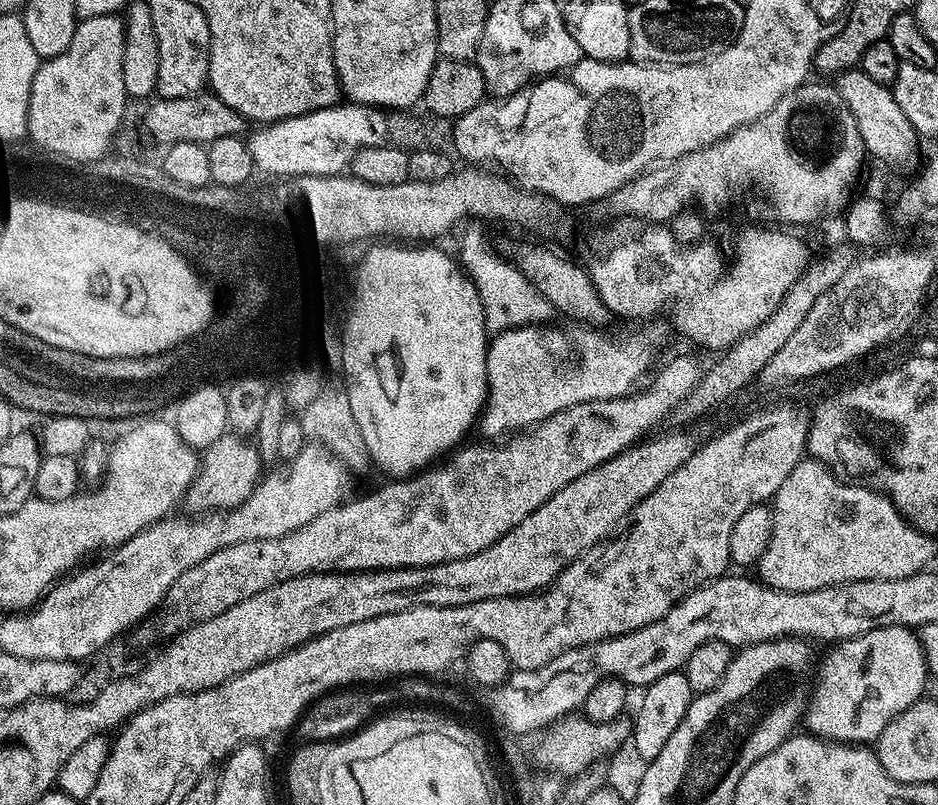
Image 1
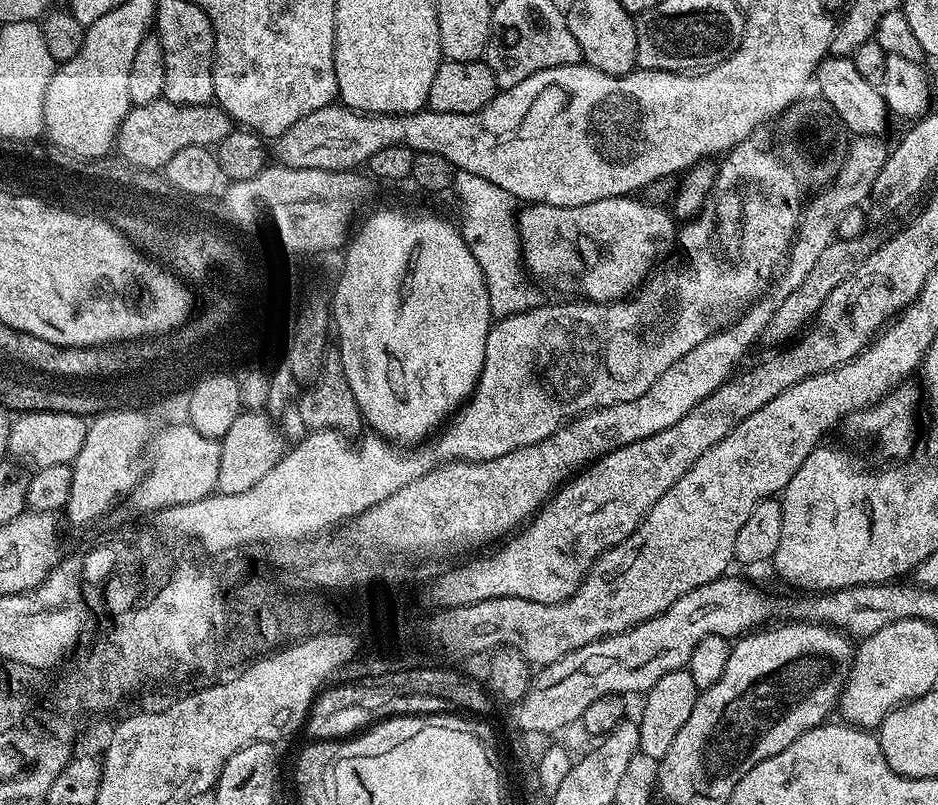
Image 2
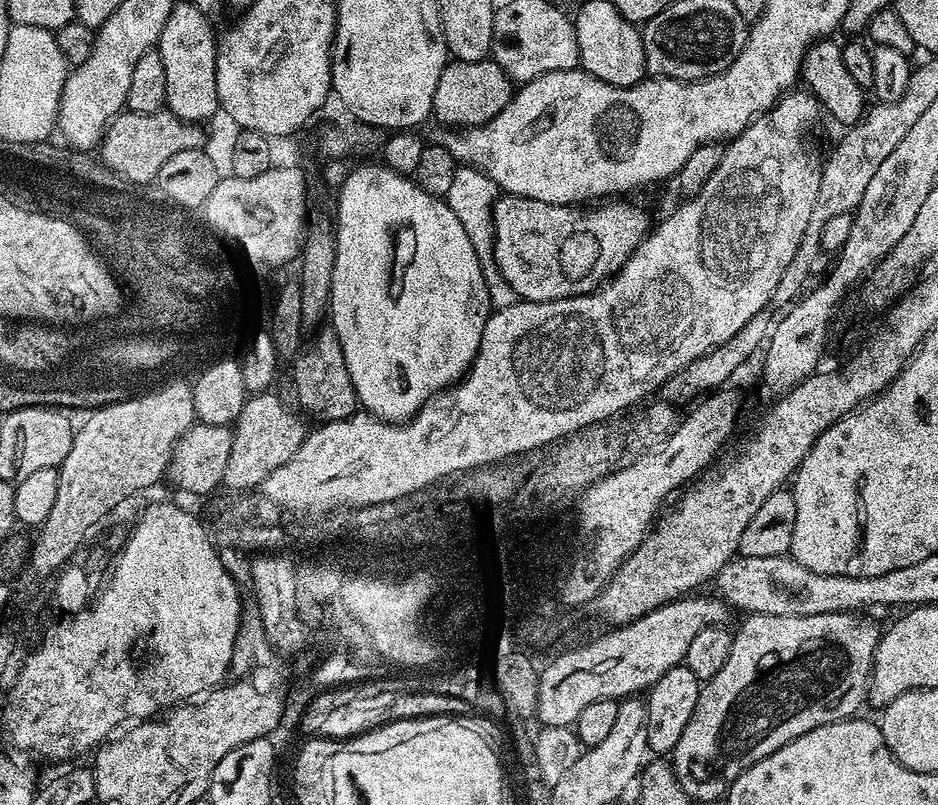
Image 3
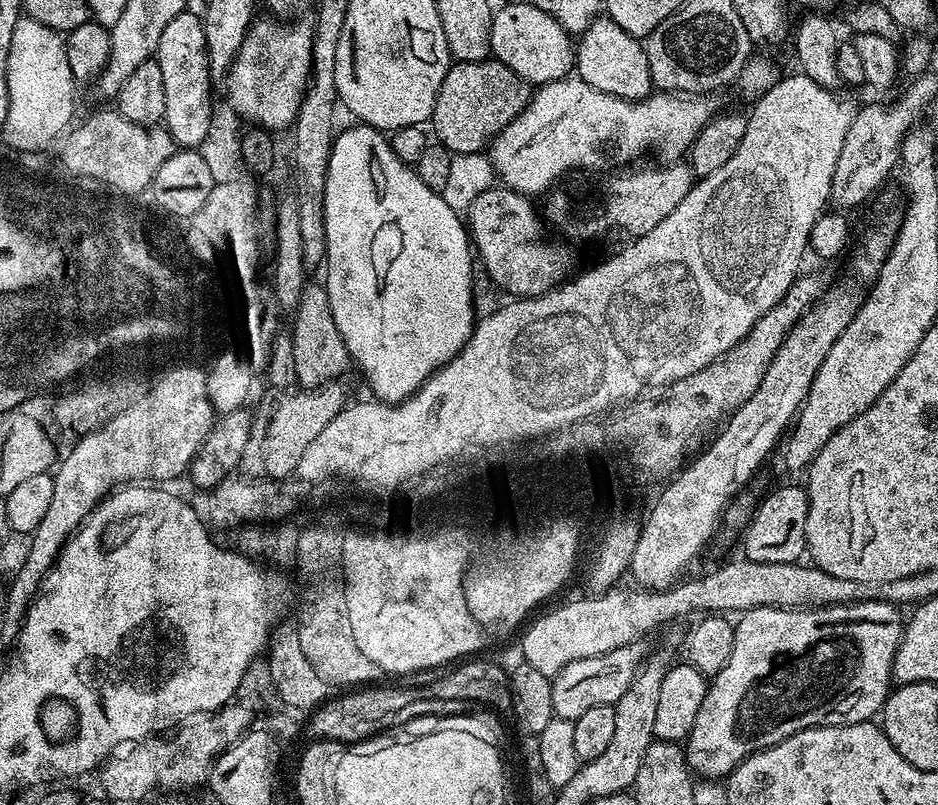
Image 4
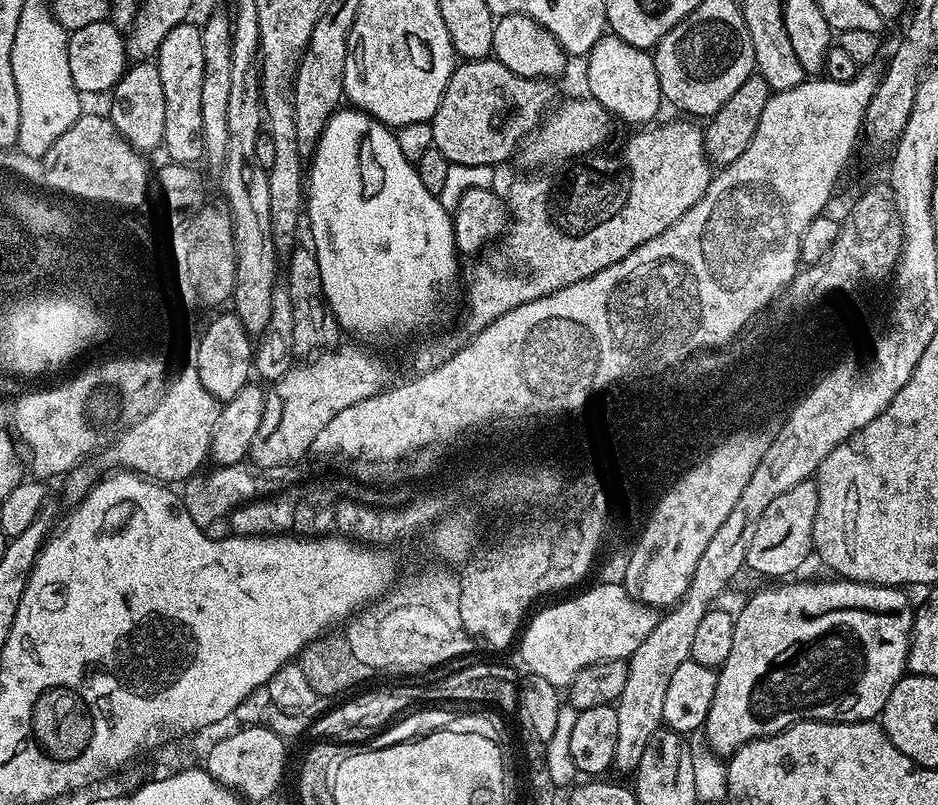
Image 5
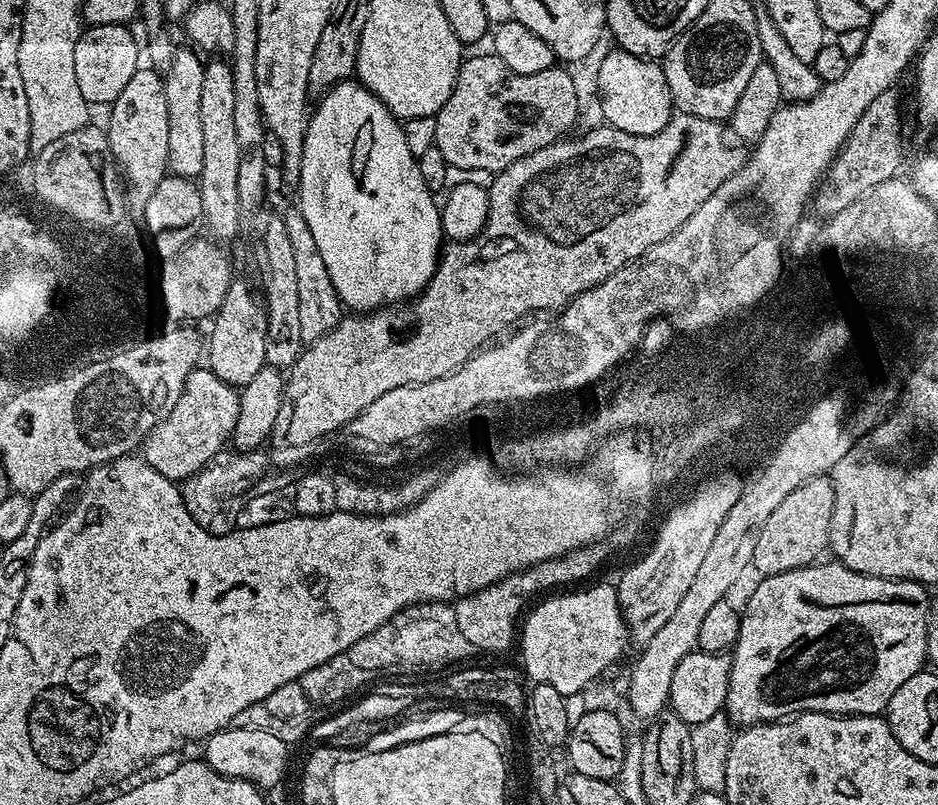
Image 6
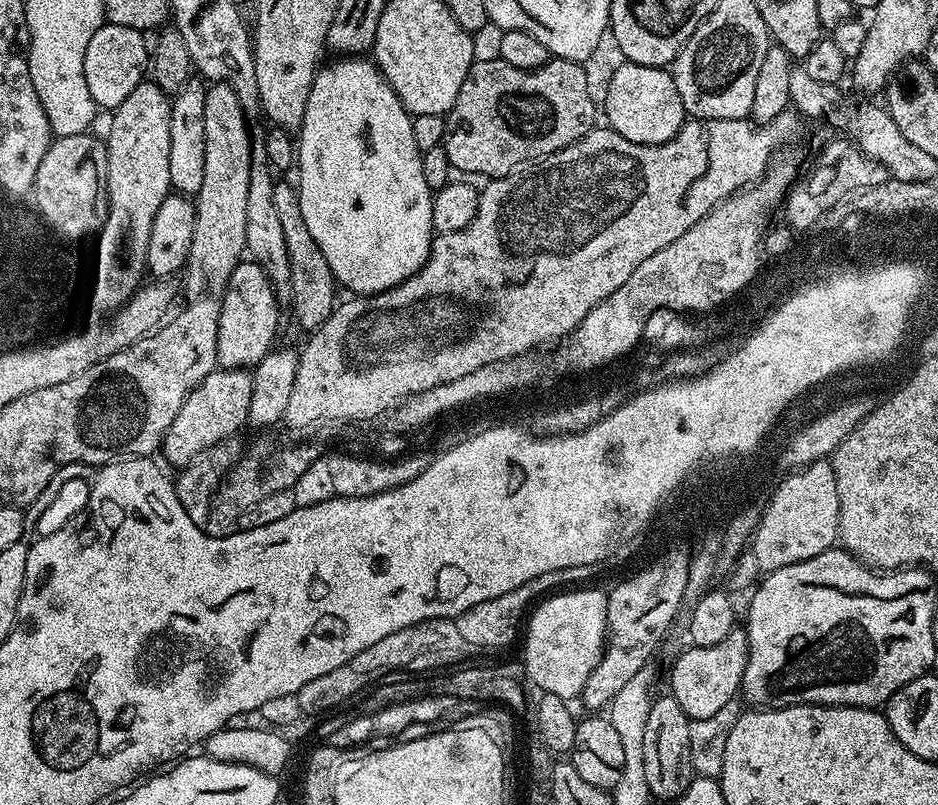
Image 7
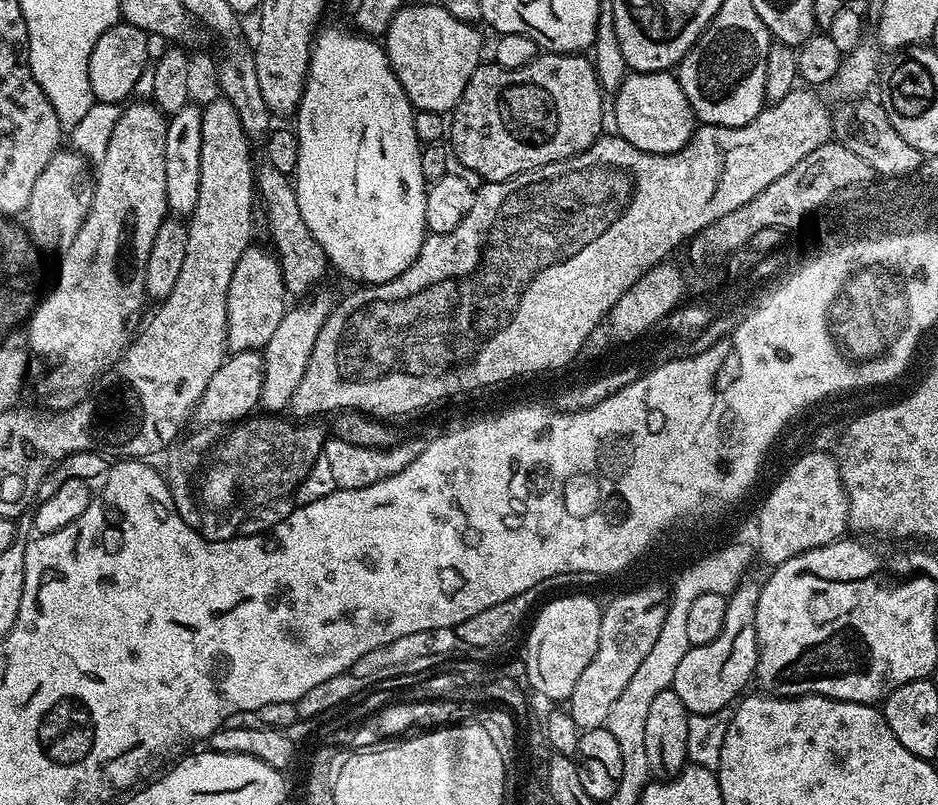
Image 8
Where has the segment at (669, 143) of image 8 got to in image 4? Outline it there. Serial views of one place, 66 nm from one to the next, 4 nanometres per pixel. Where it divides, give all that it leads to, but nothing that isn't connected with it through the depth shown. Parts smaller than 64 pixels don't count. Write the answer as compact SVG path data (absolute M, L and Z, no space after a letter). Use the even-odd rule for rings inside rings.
M597 18L591 27L581 33L576 49L575 75L585 80L594 90L614 94L623 100L642 100L653 91L650 62L644 53L644 45L637 37L626 34L618 22Z

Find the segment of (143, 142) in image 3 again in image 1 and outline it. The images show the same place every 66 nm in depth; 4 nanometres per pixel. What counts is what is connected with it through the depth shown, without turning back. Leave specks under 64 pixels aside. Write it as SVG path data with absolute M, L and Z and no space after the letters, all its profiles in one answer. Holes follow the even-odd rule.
M201 90L186 98L156 98L151 101L148 113L144 116L144 128L161 146L178 142L213 144L218 138L240 136L246 121L238 110L226 106L211 90Z

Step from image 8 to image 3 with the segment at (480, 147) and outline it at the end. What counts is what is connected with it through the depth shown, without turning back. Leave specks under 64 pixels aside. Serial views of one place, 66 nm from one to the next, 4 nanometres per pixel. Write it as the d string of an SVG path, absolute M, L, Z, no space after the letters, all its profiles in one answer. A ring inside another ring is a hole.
M489 58L478 62L462 62L453 59L444 65L442 78L438 78L438 87L434 90L432 116L440 119L441 125L452 130L477 128L480 124L490 122L510 102L514 91L513 81L508 79L502 66Z

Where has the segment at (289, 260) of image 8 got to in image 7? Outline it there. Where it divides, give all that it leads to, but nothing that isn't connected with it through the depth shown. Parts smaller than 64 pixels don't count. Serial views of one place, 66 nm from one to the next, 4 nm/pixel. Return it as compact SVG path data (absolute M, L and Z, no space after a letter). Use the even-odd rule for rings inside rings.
M276 182L273 186L273 202L275 213L278 214L279 224L282 226L283 237L286 238L286 249L290 260L290 290L292 291L292 301L290 309L296 320L302 327L307 330L314 330L318 326L322 326L322 322L326 322L326 318L330 318L333 308L338 303L338 285L336 279L332 277L330 265L326 263L326 257L322 255L322 250L318 246L318 242L314 242L314 237L310 235L310 230L306 227L306 218L302 218L302 206L300 205L300 193L295 187L292 188L288 184Z

